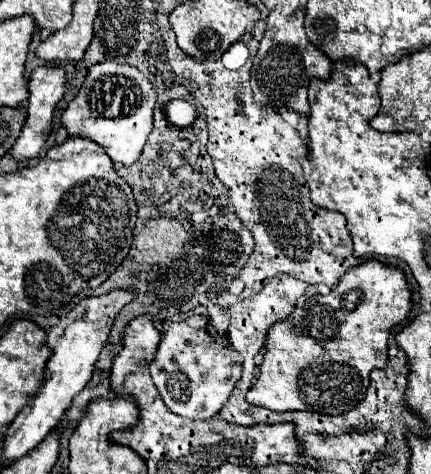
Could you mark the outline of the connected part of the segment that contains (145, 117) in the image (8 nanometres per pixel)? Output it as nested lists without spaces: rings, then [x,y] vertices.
[[[102,61],[90,67],[78,95],[62,113],[62,125],[70,137],[86,137],[98,143],[114,165],[132,165],[152,131],[152,109],[156,91],[152,83],[132,65]]]

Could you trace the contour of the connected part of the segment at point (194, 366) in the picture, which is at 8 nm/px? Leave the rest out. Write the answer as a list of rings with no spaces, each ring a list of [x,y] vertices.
[[[190,315],[180,323],[170,323],[164,331],[150,373],[166,407],[188,419],[214,417],[242,375],[244,357],[228,339],[218,339],[218,331],[206,315]]]

